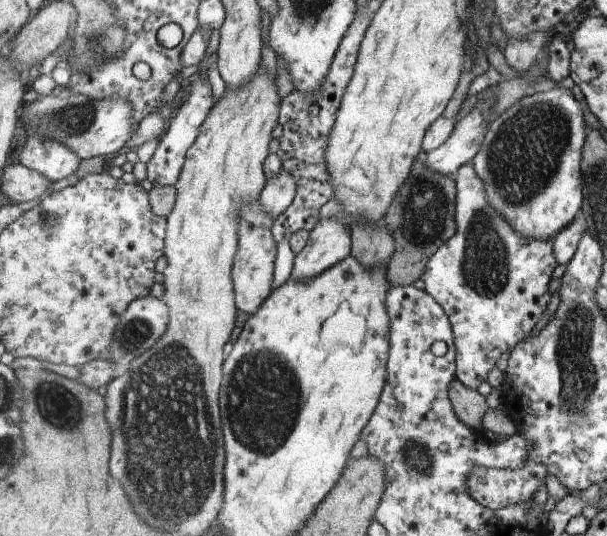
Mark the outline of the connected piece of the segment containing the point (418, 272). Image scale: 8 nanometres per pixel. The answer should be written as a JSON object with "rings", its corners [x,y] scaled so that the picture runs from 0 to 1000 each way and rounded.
{"rings":[[[703,284],[684,297],[680,319],[672,338],[654,360],[641,394],[636,399],[636,416],[644,438],[651,442],[652,468],[641,487],[638,517],[647,537],[679,534],[699,515],[700,500],[717,472],[753,435],[751,368],[755,349],[750,338],[735,323],[720,323],[703,313],[700,297]]]}

